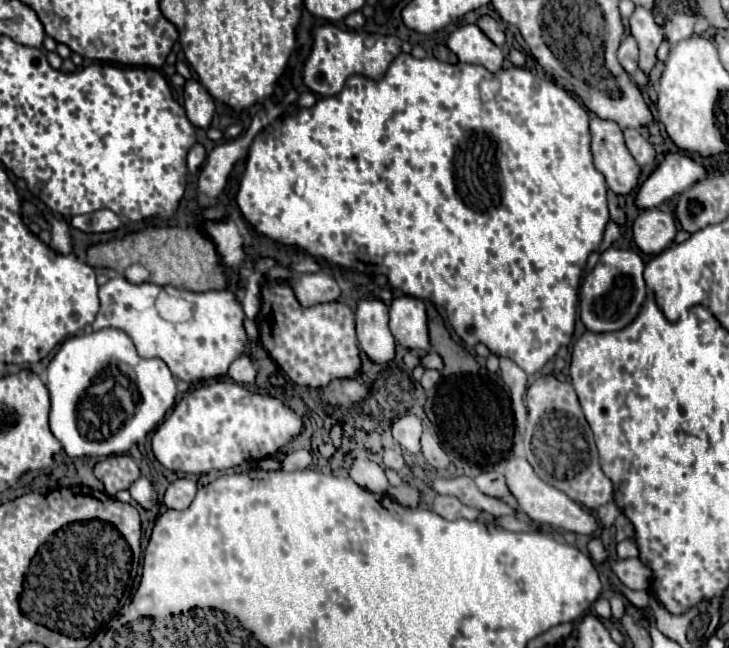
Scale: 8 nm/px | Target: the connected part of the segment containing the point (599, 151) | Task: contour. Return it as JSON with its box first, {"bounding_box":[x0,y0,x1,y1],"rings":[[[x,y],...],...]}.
{"bounding_box":[590,118,640,194],"rings":[[[590,118],[594,166],[604,174],[608,188],[614,194],[630,194],[638,186],[640,166],[624,144],[624,134],[616,122]]]}

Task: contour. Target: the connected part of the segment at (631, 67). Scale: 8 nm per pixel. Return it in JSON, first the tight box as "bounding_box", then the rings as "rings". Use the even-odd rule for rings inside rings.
{"bounding_box":[618,36,638,76],"rings":[[[626,36],[618,48],[618,60],[622,64],[622,68],[634,76],[638,70],[638,44],[632,36]]]}

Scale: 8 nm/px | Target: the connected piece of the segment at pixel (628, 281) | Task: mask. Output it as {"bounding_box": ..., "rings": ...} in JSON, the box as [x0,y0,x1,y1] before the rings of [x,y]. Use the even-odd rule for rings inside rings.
{"bounding_box":[580,248,646,332],"rings":[[[608,248],[600,256],[598,264],[586,276],[580,290],[580,318],[590,332],[616,332],[634,322],[646,300],[646,284],[642,272],[644,262],[636,252]]]}

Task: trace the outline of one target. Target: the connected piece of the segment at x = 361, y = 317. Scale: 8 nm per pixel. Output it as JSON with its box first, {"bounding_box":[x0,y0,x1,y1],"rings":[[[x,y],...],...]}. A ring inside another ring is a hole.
{"bounding_box":[356,300,394,364],"rings":[[[362,300],[356,308],[356,334],[360,348],[376,364],[394,358],[394,338],[388,326],[388,306],[382,300]]]}

